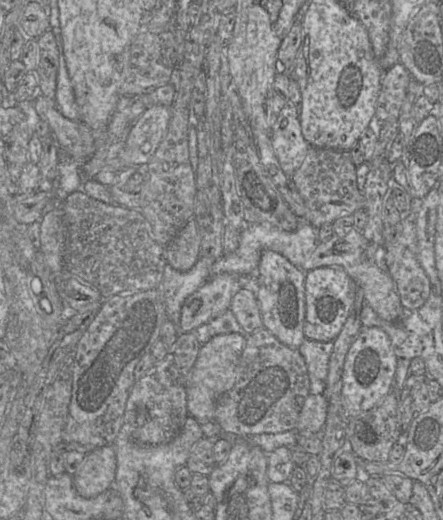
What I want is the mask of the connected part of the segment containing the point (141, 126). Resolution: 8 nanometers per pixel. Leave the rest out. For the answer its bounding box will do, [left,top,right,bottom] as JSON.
[122,107,171,166]

